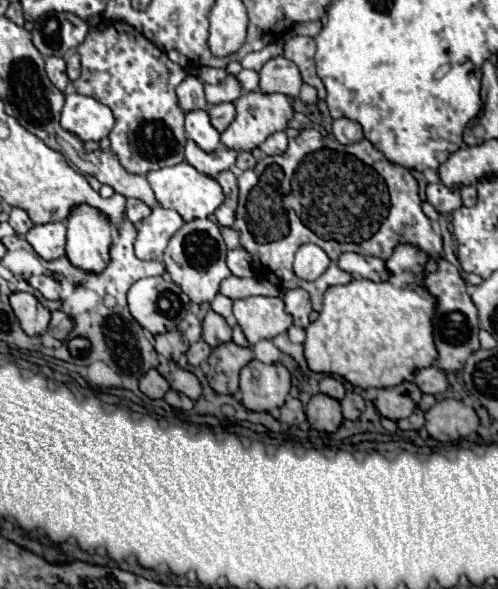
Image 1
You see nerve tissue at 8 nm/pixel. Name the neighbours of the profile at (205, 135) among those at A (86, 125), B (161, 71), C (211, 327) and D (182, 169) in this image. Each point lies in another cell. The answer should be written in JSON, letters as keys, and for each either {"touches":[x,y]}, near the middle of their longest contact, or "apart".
{"A":"apart","B":{"touches":[184,125]},"C":"apart","D":"apart"}

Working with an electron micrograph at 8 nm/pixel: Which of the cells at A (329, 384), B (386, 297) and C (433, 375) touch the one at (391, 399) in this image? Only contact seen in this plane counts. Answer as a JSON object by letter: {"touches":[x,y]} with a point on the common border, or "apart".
{"A":"apart","B":{"touches":[396,384]},"C":{"touches":[418,387]}}

